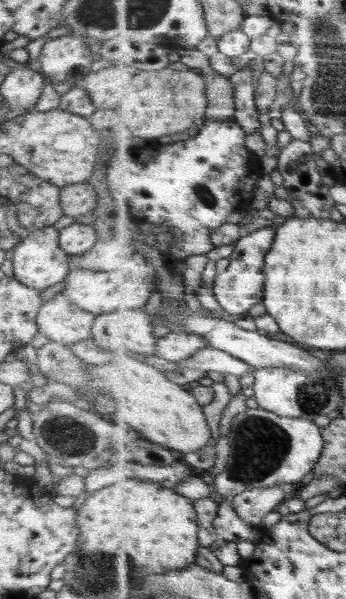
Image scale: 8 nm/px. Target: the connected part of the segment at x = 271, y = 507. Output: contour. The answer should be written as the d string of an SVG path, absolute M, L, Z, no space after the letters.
M285 486L245 491L233 499L236 513L249 526L259 529L263 519L287 501L287 491L290 492L289 487Z

